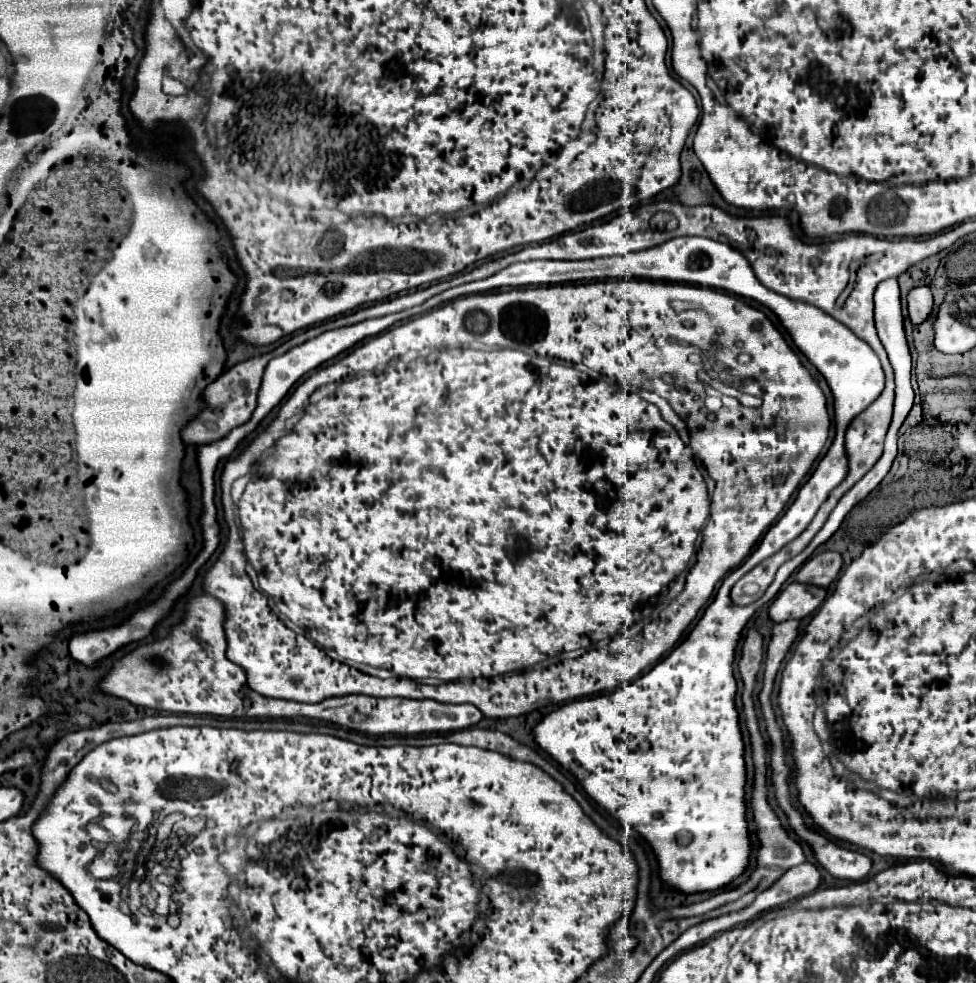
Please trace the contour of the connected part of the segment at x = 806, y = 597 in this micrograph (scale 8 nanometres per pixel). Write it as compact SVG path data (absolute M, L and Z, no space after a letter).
M792 581L770 605L770 619L780 623L788 619L804 619L814 613L826 599L826 589Z

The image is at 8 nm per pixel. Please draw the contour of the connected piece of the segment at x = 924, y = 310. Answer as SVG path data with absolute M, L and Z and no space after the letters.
M916 287L908 293L908 315L914 325L924 323L932 313L932 291L930 287Z

